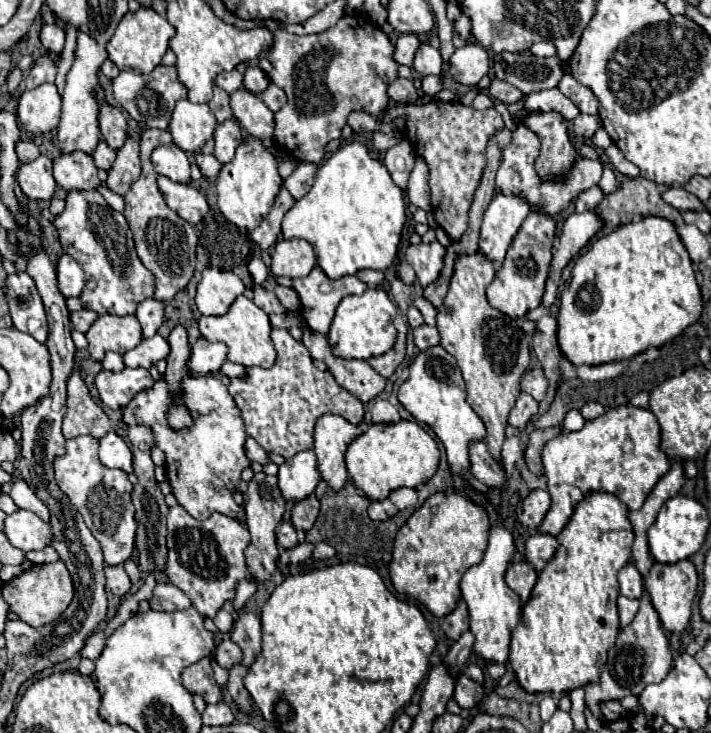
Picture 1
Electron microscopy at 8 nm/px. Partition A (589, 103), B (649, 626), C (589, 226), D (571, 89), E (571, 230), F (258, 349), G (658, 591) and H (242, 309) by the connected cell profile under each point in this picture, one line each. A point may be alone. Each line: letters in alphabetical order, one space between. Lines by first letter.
A D
B
C E
F H
G

